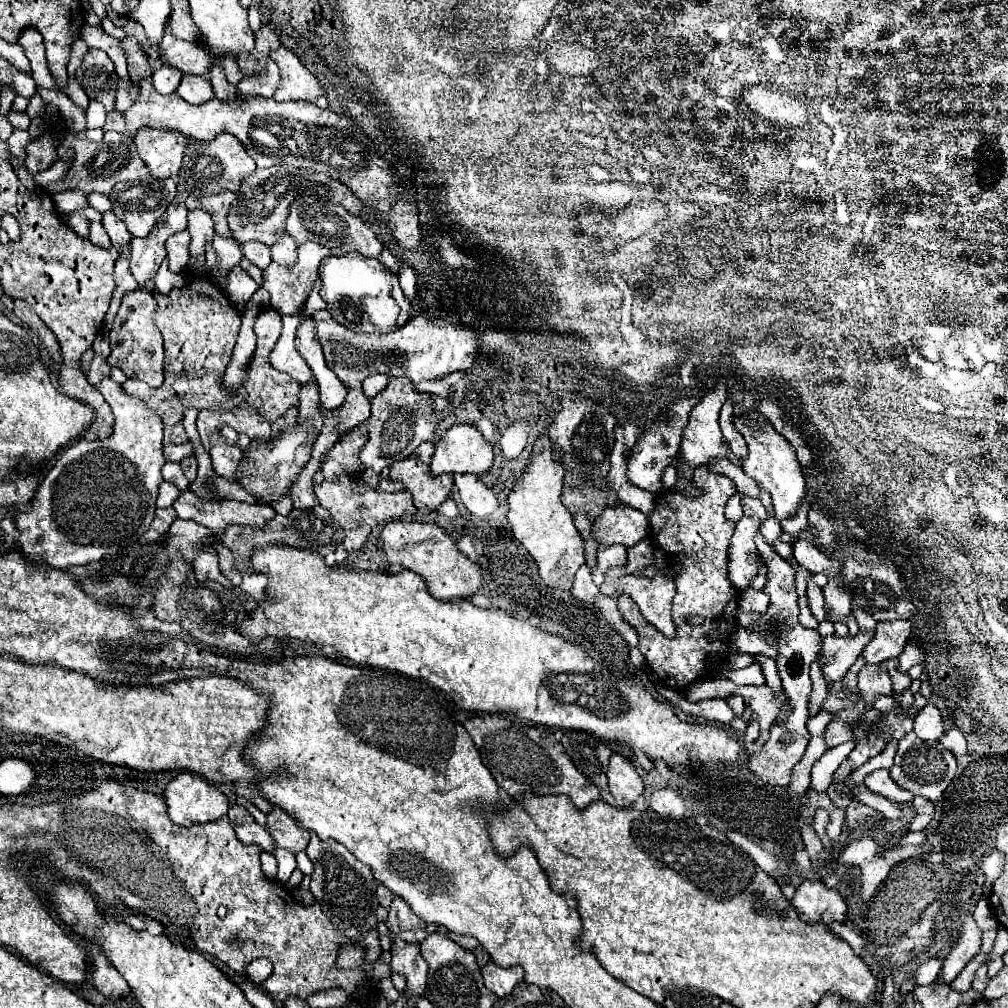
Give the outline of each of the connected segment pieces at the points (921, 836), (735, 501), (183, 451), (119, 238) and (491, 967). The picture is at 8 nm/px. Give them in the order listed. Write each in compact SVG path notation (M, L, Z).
M920 831L920 833L906 833L902 835L896 843L892 843L892 847L904 847L904 845L922 845L922 841L926 839L926 833Z
M736 493L732 499L728 499L726 503L726 517L732 521L738 521L742 517L742 503L740 503L740 495Z
M186 443L186 445L166 445L164 447L166 461L182 461L188 455L194 455L192 443Z
M110 211L104 213L104 215L102 215L102 225L104 225L106 233L108 233L110 239L112 239L112 245L114 245L114 247L120 247L120 251L130 243L132 235L128 233L126 225L124 225L114 213L110 213Z
M488 961L486 967L482 969L482 977L484 977L484 985L496 993L498 997L506 997L512 995L514 987L522 981L524 971L522 967L498 967L494 961Z

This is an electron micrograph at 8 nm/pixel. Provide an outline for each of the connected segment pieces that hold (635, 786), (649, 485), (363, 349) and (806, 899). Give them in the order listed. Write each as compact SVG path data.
M614 753L610 759L608 789L618 807L630 807L644 793L642 777L636 773L632 761L620 753Z
M698 397L696 399L680 399L680 401L676 401L674 407L670 407L670 411L668 411L670 421L660 421L660 423L654 423L652 427L648 427L648 431L634 445L634 449L630 451L630 457L628 457L628 479L630 479L630 483L634 483L640 489L646 489L646 491L654 493L656 497L666 491L664 483L662 483L662 475L664 475L666 467L678 455L680 441L682 441L682 431L684 431L686 423L688 423L688 415L690 415L692 407L698 401L700 401Z
M326 309L318 311L312 315L312 321L318 331L318 341L324 349L324 357L328 367L346 383L348 387L360 387L362 381L368 375L384 373L388 377L408 377L410 381L424 381L424 379L442 379L448 373L468 369L476 359L478 359L478 343L474 333L468 333L468 326L460 321L460 317L452 315L449 319L428 319L426 315L412 317L402 329L392 331L392 333L354 333L340 323L332 319L330 312Z
M804 881L792 899L798 915L806 923L824 923L830 925L834 921L846 923L848 907L842 895L822 881Z

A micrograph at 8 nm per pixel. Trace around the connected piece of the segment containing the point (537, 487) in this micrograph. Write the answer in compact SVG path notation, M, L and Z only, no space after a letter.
M538 447L534 453L538 453L538 457L530 461L514 493L508 495L508 519L512 523L514 537L528 545L528 551L534 555L542 581L552 589L570 591L574 585L574 573L584 563L584 539L576 529L570 511L562 505L564 467L552 449Z

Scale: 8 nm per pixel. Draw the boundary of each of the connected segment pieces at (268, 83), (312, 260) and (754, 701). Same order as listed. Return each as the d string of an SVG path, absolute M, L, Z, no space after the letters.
M268 59L268 65L266 65L266 71L260 73L256 79L248 79L248 81L242 81L238 85L240 93L244 97L272 97L278 89L278 83L280 83L280 73L278 73L278 65Z
M306 241L306 243L300 243L298 245L298 261L292 265L292 267L282 267L278 263L270 263L266 269L264 269L264 283L262 287L270 293L270 305L280 311L282 315L284 313L294 313L298 311L298 305L302 305L306 301L306 297L310 295L312 287L314 287L314 281L316 281L316 271L318 271L318 265L324 257L329 256L341 256L351 251L354 251L353 245L343 245L337 248L327 248L322 245L316 245L312 241Z
M762 685L762 687L736 687L736 695L744 697L744 701L750 705L754 717L760 723L760 737L756 739L754 745L750 745L750 751L746 751L746 755L752 755L752 751L762 747L762 743L766 741L768 729L774 723L774 719L778 717L780 707L786 701L786 695L784 695L784 691L774 691L768 685Z

